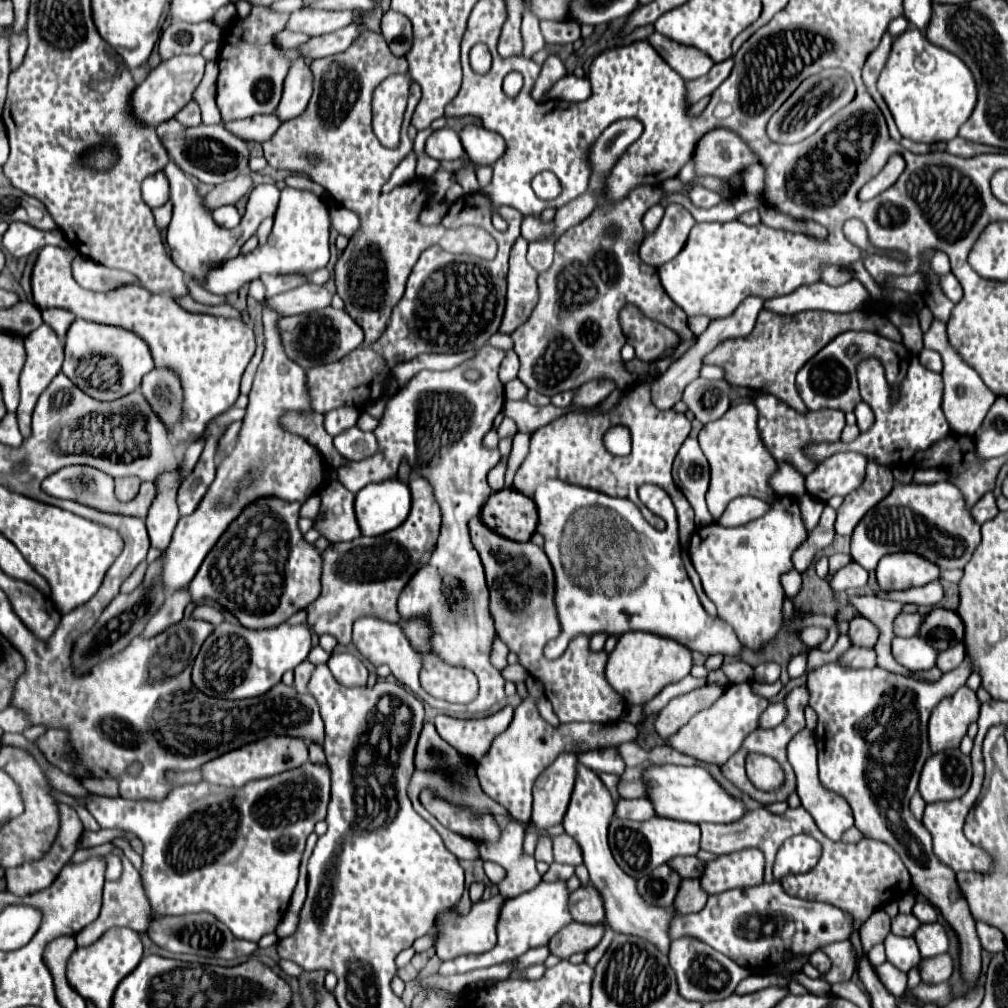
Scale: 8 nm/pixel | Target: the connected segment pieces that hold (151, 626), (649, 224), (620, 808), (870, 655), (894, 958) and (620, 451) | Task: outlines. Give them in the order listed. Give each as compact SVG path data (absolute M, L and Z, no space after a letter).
M177 589L175 593L171 593L167 597L167 601L163 603L163 607L147 623L147 629L145 629L143 637L155 637L157 633L161 633L161 629L167 629L169 625L179 623L183 619L185 607L189 603L191 603L191 595L189 595L187 589Z
M653 205L653 207L645 213L645 217L643 217L645 231L647 231L647 233L655 231L657 225L659 225L659 221L661 221L661 217L663 217L663 205Z
M619 799L615 807L615 817L619 819L635 819L635 821L645 821L655 817L651 803L643 799Z
M849 647L841 657L839 665L845 665L849 669L871 669L875 667L875 651L873 649L859 649L859 647Z
M889 933L885 939L885 951L887 961L899 967L901 971L909 971L911 967L917 965L917 943L913 937L897 937Z
M621 425L617 427L611 427L605 435L605 447L613 453L613 455L619 455L619 457L625 457L631 453L631 437L629 437L629 431Z

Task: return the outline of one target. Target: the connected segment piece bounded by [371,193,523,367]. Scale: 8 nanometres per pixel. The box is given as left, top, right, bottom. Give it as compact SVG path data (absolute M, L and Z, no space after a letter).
M467 193L449 207L441 223L445 227L475 225L487 229L499 243L497 257L479 265L479 259L473 255L447 255L449 259L445 259L445 253L437 253L437 249L429 249L429 253L421 255L421 265L415 263L405 295L395 305L383 337L371 347L377 353L383 353L389 367L393 367L397 361L409 361L421 353L463 353L481 349L489 337L497 333L505 309L509 251L521 235L523 215L519 213L519 223L509 221L509 229L501 233L491 225L491 209L493 207L483 193Z

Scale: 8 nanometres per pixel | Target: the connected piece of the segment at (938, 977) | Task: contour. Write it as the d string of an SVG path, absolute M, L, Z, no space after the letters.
M941 953L939 957L931 957L931 959L921 959L919 963L919 975L923 983L935 985L935 983L943 983L951 977L953 973L953 961L947 953Z

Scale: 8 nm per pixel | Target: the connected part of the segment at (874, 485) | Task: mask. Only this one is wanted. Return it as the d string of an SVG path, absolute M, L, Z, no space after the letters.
M869 463L863 485L853 493L849 493L843 505L837 509L835 531L839 535L851 535L855 525L861 521L861 517L871 507L875 507L883 497L887 497L893 485L895 485L895 479L889 467L879 463Z

